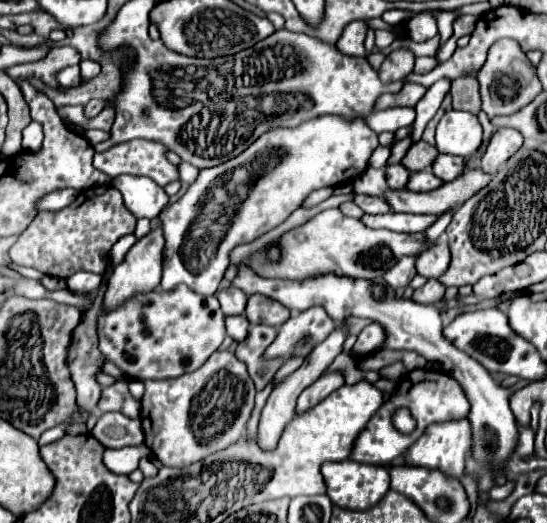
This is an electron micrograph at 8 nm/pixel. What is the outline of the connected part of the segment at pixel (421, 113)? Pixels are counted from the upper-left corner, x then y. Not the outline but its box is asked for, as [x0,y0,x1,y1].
[412,80,450,140]

